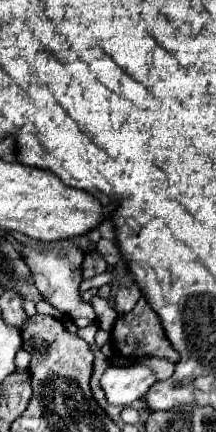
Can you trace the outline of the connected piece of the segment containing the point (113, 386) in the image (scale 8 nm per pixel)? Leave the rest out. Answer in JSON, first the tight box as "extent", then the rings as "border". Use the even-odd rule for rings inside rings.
{"extent":[100,364,154,406],"border":[[[142,364],[108,366],[100,380],[108,402],[116,406],[128,406],[142,398],[154,382],[154,372]]]}

